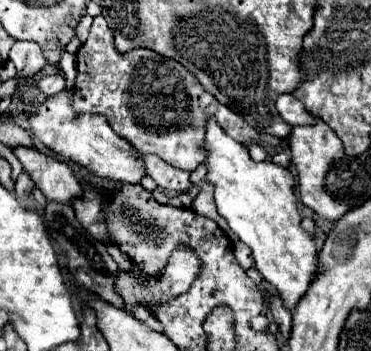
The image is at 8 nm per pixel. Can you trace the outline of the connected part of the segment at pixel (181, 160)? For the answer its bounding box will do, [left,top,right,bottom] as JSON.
[71,16,279,172]

